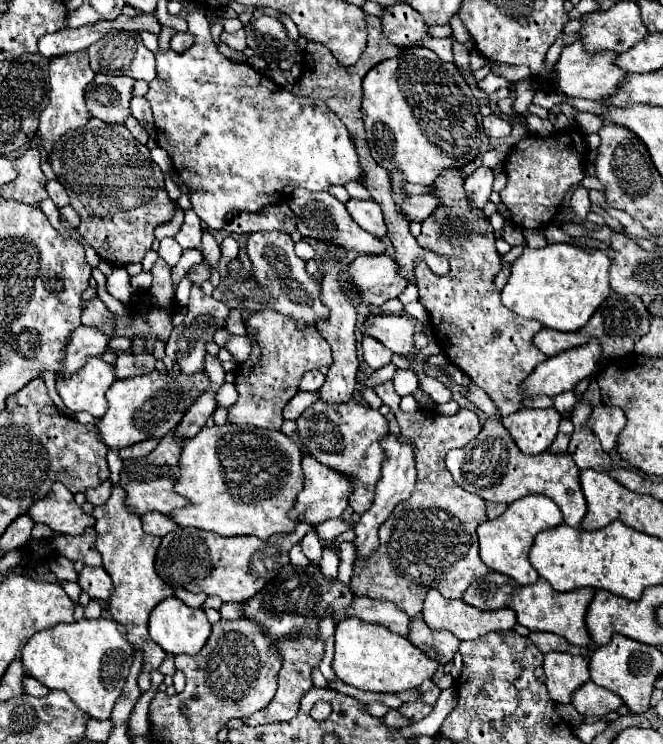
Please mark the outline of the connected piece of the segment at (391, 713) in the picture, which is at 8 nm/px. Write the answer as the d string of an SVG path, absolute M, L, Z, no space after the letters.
M388 710L388 714L386 714L382 720L384 720L384 724L390 726L390 728L400 728L400 726L408 726L408 724L410 724L408 718L404 718L398 710Z

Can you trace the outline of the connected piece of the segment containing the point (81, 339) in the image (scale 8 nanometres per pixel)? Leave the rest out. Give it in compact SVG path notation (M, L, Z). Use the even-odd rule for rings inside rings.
M80 326L70 334L70 340L64 348L64 360L58 374L70 376L78 372L88 358L102 356L108 348L108 334L94 326Z

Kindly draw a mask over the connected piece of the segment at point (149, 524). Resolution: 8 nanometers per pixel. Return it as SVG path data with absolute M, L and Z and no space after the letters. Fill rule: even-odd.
M148 512L148 514L144 514L142 516L142 526L144 526L146 534L160 536L160 538L178 528L178 524L170 516L160 514L160 512Z

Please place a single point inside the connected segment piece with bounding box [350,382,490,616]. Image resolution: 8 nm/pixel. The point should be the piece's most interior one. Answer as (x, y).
(429, 541)

